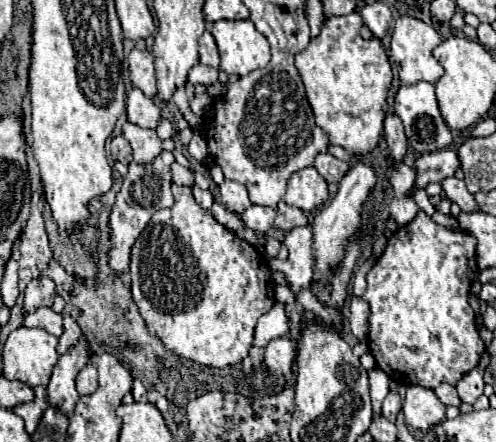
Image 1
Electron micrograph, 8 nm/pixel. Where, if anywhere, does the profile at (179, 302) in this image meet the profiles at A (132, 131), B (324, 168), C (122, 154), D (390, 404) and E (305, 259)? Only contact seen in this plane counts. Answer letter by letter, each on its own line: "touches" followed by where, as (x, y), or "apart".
A: apart
B: apart
C: apart
D: apart
E: touches (268, 265)

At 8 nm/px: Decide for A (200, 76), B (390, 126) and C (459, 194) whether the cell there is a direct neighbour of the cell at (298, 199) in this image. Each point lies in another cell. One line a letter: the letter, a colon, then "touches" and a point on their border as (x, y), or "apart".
A: apart
B: apart
C: apart

